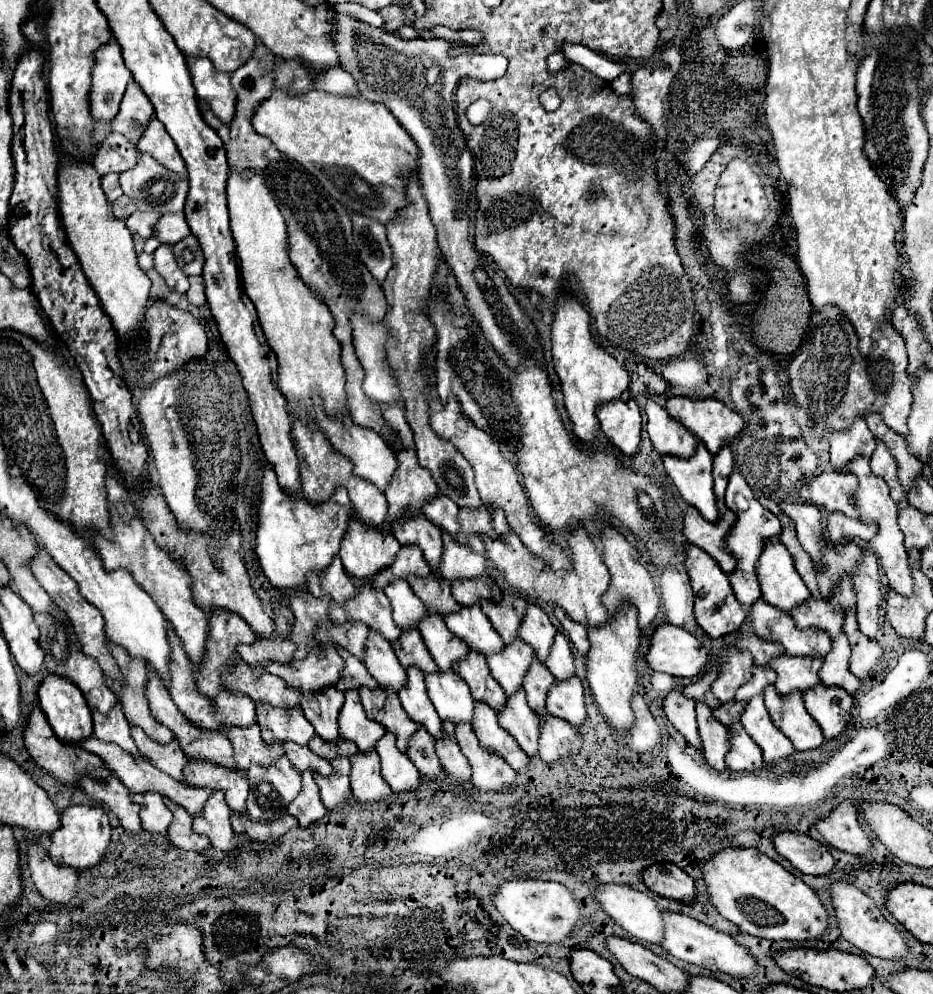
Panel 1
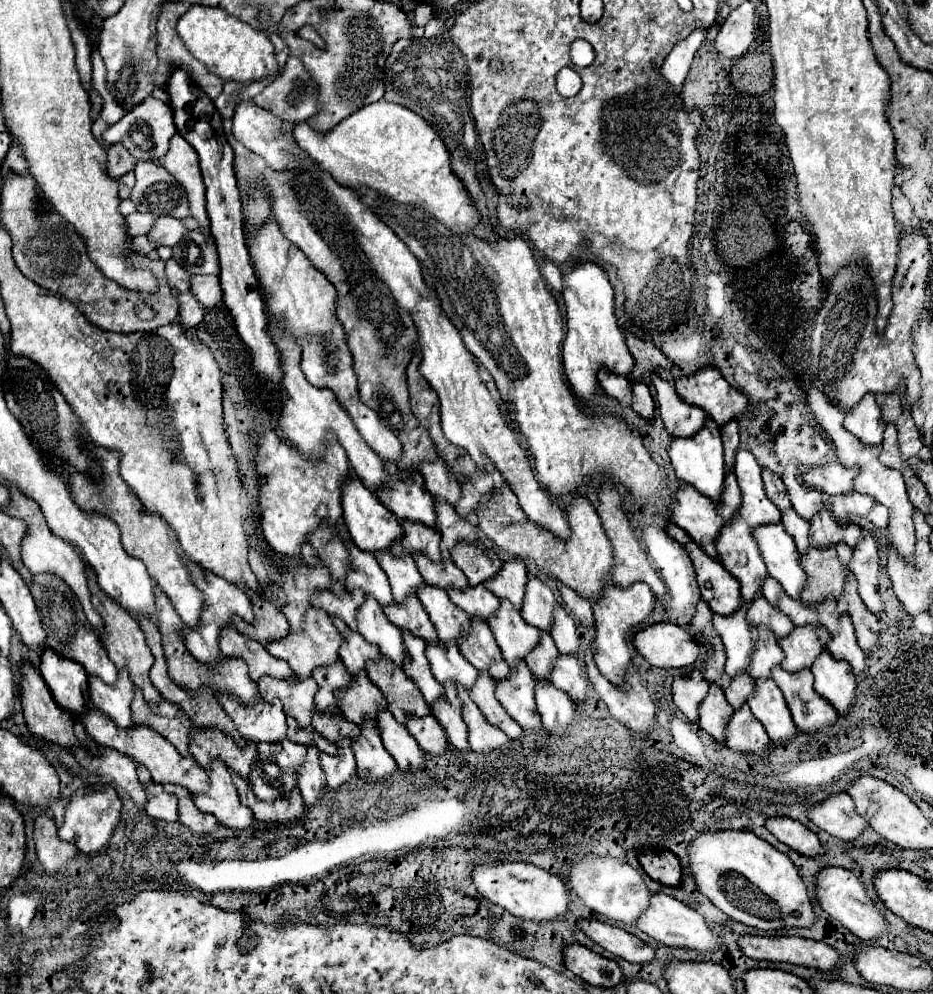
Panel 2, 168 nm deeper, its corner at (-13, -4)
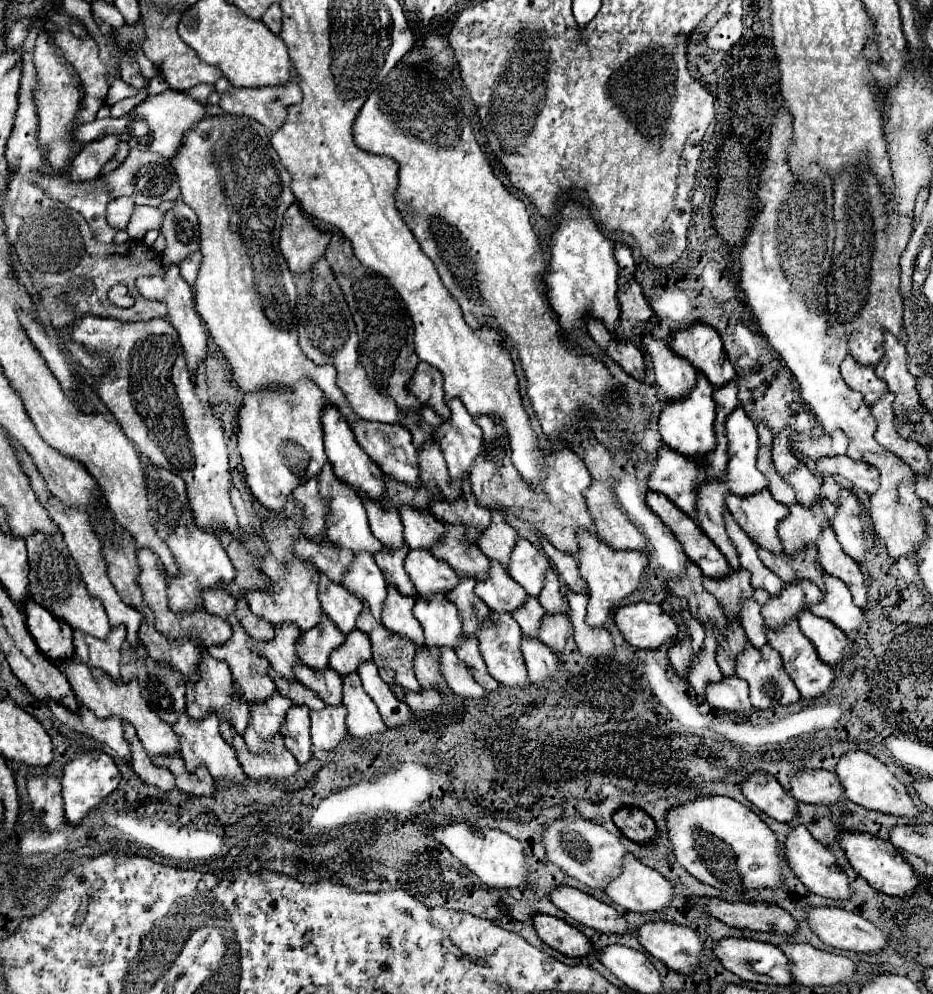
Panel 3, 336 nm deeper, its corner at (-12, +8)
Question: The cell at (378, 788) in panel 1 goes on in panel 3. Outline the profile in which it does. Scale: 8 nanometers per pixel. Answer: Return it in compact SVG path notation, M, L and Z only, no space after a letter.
M350 673L342 677L342 691L344 691L344 705L348 709L346 727L354 737L368 737L374 733L382 733L386 725L380 719L376 703L370 695L362 689L362 681L358 673Z

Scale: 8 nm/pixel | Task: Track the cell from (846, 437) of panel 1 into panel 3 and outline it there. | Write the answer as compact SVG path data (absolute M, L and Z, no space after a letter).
M850 353L842 361L840 371L842 371L842 377L844 377L846 385L850 389L854 389L854 391L860 391L868 405L872 405L884 393L884 389L886 389L884 381L880 381L880 377L876 377L874 367L858 363Z

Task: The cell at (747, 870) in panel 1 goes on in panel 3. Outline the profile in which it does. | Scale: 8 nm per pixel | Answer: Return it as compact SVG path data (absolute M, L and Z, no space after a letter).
M724 795L696 797L676 809L668 809L666 825L676 861L702 883L730 895L760 887L780 887L776 835L742 803Z

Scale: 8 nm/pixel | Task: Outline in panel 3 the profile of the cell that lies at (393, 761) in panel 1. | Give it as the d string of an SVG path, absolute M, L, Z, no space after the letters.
M372 661L360 665L358 675L362 679L364 691L378 705L382 721L386 723L386 727L398 727L398 725L408 723L408 717L410 717L408 705L404 705L400 699L396 699L396 695L388 687L388 683L380 679L378 669L376 669L376 665Z

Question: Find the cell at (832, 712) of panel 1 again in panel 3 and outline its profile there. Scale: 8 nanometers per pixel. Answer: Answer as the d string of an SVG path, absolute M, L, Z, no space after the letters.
M804 609L804 613L800 613L798 623L802 633L814 643L822 661L834 665L838 659L842 659L846 647L846 635L840 633L840 629L832 625L832 621L824 617L816 617L814 613Z

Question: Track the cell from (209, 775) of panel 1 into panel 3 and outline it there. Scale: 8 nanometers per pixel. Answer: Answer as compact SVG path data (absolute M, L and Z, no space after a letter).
M200 649L200 655L200 673L196 673L192 681L186 681L186 713L198 719L212 709L220 719L230 721L238 733L244 733L250 717L250 705L244 705L244 701L236 701L236 697L232 697L232 671L228 665L224 665L224 661L216 661L212 655L208 655L206 649Z

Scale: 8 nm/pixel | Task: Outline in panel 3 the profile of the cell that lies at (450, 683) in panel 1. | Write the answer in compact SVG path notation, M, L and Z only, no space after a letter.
M418 597L414 603L414 617L424 629L428 647L456 647L462 639L462 623L456 605L444 597Z

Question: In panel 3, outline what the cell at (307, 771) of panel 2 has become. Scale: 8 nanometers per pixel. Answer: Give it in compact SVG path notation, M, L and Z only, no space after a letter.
M292 705L288 709L288 717L284 719L284 739L288 751L294 753L300 765L310 761L312 757L310 709L306 705Z

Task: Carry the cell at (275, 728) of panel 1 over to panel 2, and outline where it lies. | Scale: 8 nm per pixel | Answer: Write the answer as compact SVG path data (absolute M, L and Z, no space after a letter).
M263 677L259 683L259 693L261 697L271 703L273 697L281 699L283 709L289 717L293 717L301 727L311 727L313 721L313 709L315 709L315 693L317 693L317 683L313 677L299 681L281 681L281 679L271 679Z

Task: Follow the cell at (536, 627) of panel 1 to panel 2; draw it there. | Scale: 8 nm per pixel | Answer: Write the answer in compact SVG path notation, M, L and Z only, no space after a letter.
M529 575L527 591L525 591L525 599L523 599L523 609L521 609L521 617L529 625L537 627L539 631L551 633L555 607L557 607L557 601L555 601L553 591L545 583L541 583L537 577Z

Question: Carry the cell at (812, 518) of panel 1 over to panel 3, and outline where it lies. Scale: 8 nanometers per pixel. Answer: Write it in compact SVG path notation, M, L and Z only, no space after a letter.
M782 429L780 433L774 435L772 443L772 463L780 475L788 475L796 469L798 459L792 453L790 447L790 429Z

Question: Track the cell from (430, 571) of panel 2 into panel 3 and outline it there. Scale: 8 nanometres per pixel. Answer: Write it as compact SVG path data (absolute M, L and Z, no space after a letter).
M400 509L404 525L404 541L410 549L432 549L444 535L444 525L432 517L432 513L416 513L416 509Z

